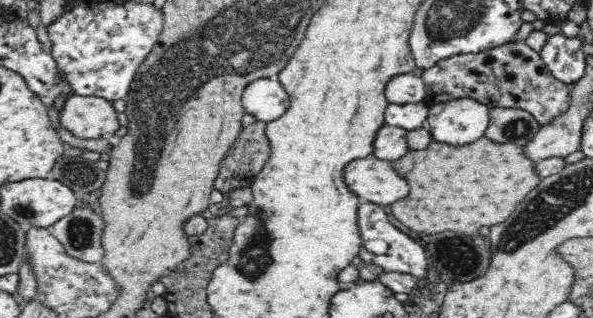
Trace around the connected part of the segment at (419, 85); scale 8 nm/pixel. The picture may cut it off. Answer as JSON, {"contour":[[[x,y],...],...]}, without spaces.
{"contour":[[[412,73],[399,74],[386,84],[384,95],[388,104],[417,104],[426,97],[426,85],[422,77]]]}

